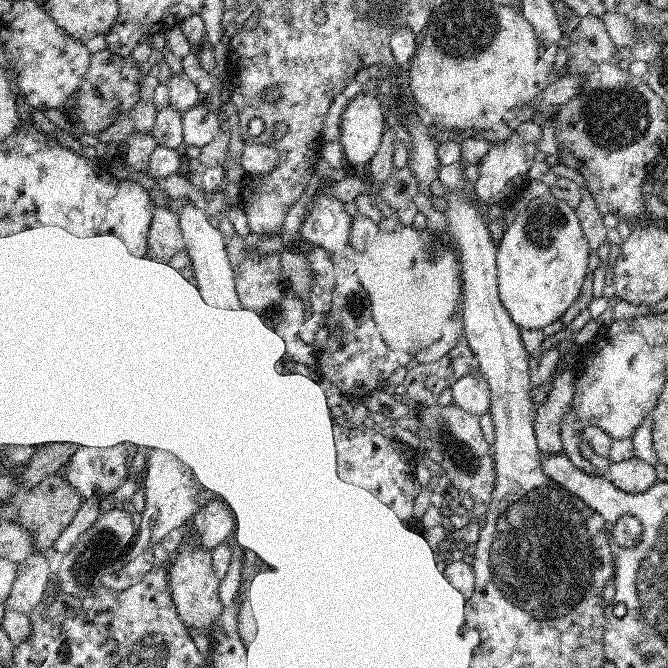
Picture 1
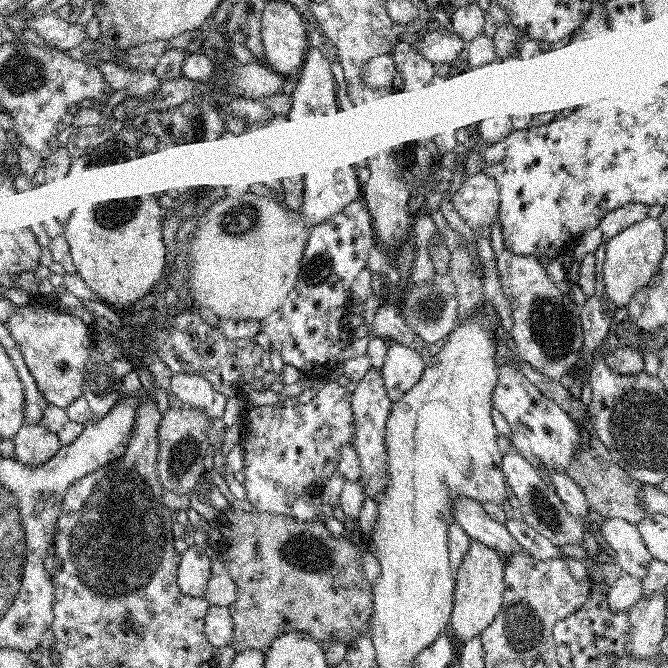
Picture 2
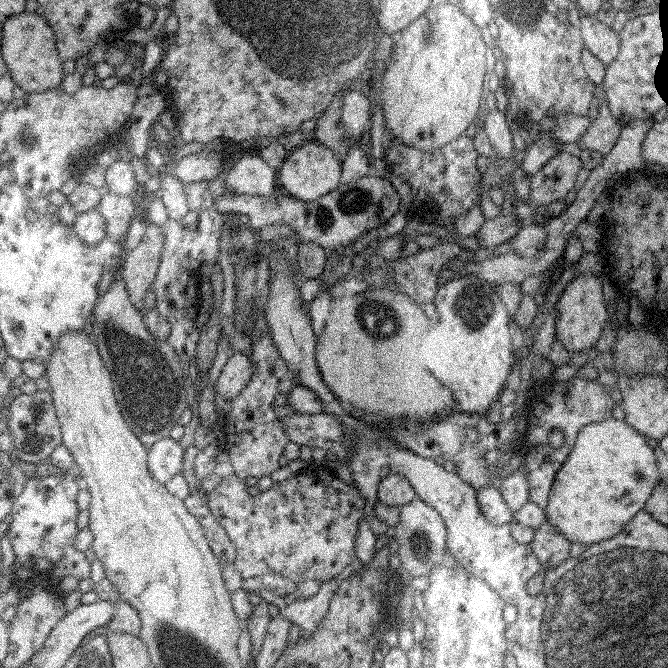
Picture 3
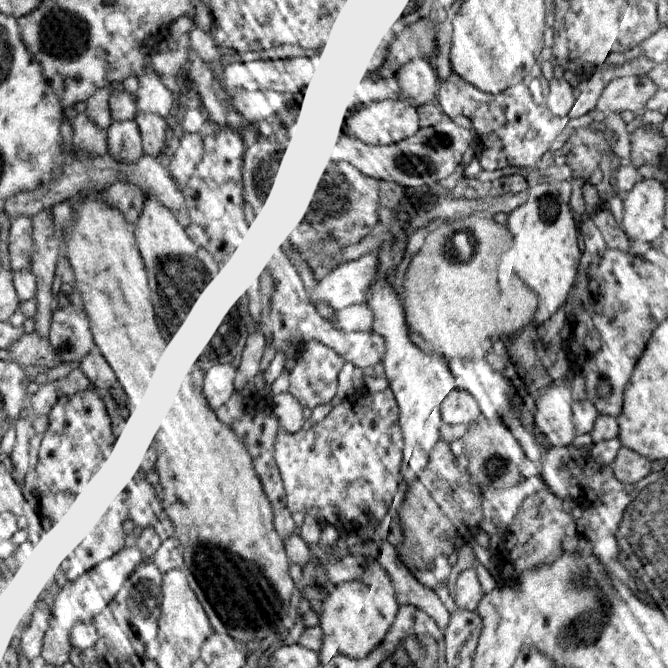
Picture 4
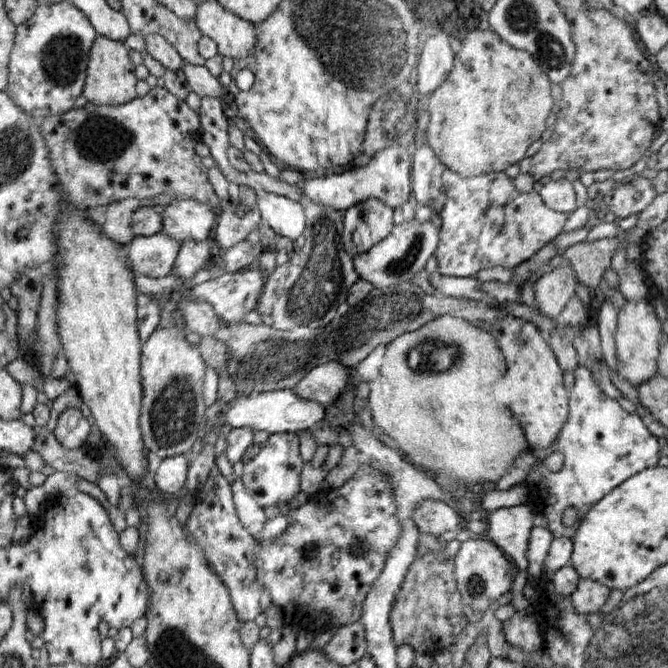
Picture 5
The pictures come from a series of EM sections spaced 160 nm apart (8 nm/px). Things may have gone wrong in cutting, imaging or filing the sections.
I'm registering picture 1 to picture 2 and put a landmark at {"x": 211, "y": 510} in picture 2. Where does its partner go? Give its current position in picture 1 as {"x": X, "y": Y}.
{"x": 439, "y": 527}

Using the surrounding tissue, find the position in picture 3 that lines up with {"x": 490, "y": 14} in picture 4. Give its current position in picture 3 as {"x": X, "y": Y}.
{"x": 428, "y": 59}

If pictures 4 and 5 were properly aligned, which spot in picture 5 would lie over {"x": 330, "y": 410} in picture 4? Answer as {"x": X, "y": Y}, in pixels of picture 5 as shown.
{"x": 302, "y": 499}

